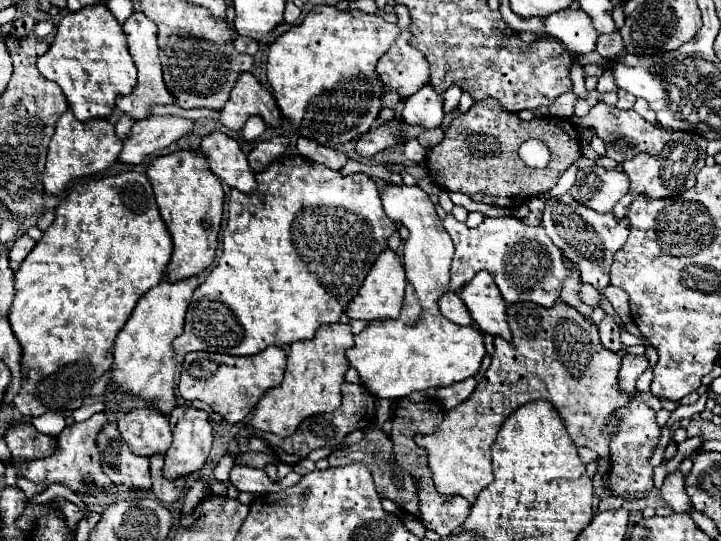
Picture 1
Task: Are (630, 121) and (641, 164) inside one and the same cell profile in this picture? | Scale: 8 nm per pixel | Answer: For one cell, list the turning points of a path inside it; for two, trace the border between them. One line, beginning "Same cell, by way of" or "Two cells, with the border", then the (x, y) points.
Two cells, with the border (620, 165), (628, 159), (633, 159), (633, 156), (636, 156), (638, 153), (646, 152), (652, 155), (661, 153), (669, 143), (672, 131)

